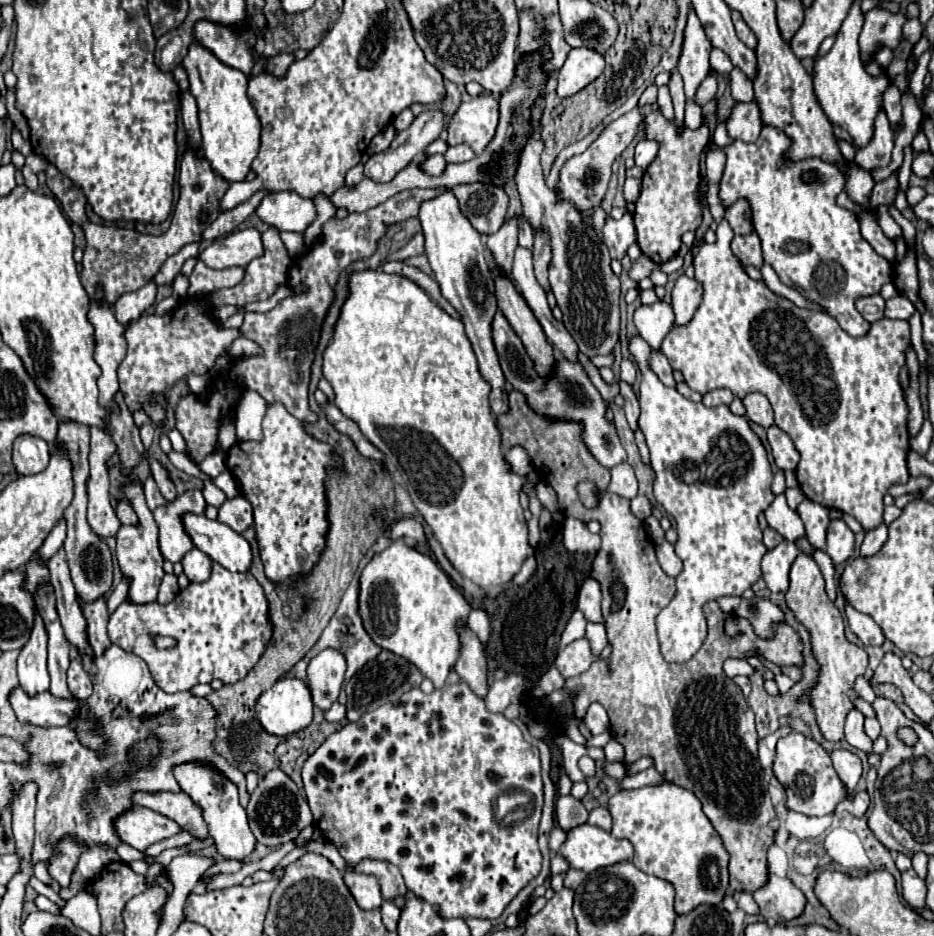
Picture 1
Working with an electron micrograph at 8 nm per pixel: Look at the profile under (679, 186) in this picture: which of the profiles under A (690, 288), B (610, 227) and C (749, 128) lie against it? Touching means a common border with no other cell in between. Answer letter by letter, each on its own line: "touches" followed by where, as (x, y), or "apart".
A: apart
B: touches (634, 227)
C: apart

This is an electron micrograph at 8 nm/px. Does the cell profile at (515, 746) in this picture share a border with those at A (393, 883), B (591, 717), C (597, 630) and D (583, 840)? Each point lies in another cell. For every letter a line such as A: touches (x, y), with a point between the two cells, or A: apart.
A: touches (389, 863)
B: apart
C: apart
D: apart

